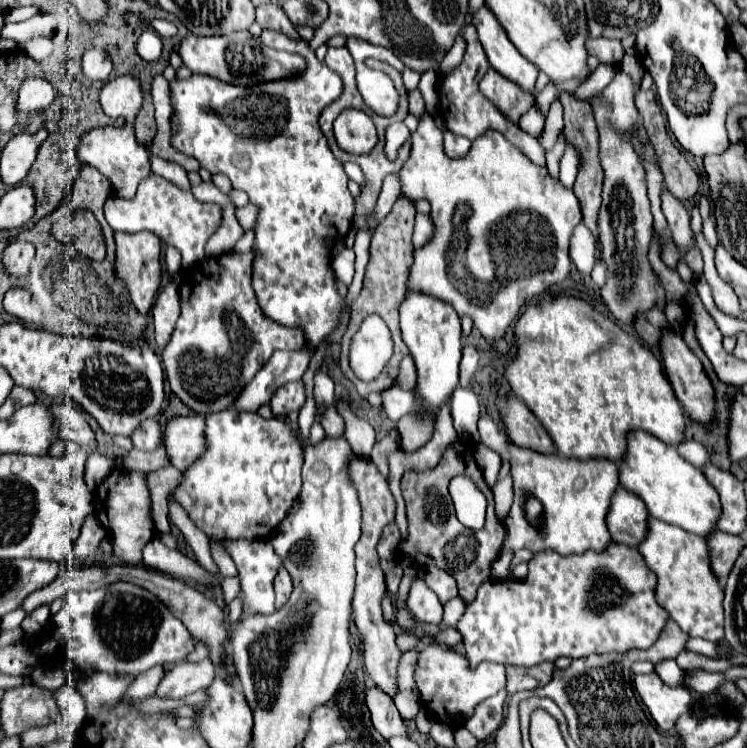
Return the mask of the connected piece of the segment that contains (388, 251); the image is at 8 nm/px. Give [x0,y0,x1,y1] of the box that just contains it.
[340,196,414,398]

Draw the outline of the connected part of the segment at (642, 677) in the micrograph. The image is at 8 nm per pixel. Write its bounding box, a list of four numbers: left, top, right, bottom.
[634,672,693,732]

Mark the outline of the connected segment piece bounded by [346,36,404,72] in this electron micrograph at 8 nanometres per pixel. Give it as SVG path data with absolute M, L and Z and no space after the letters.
M348 38L346 42L346 48L350 50L350 54L354 56L354 62L356 66L364 66L364 60L366 58L376 58L376 60L382 60L390 66L394 66L396 70L404 70L404 64L400 62L400 58L396 58L392 52L388 52L388 48L380 48L380 46L374 46L374 44L368 44L366 40L360 40L360 38Z

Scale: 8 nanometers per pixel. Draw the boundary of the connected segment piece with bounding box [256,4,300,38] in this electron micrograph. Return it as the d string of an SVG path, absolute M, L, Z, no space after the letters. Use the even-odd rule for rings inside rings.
M260 4L256 6L256 22L262 28L270 28L270 30L278 30L284 32L292 38L300 38L292 26L292 22L288 20L286 12L278 6L278 4Z

